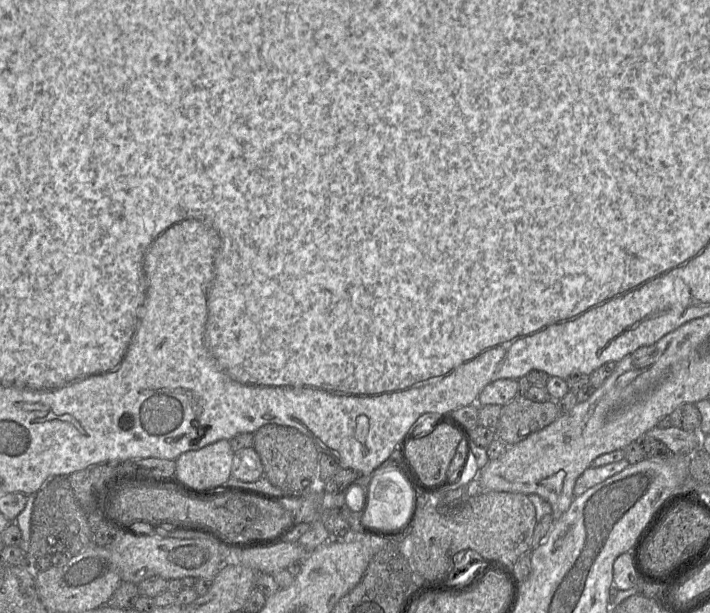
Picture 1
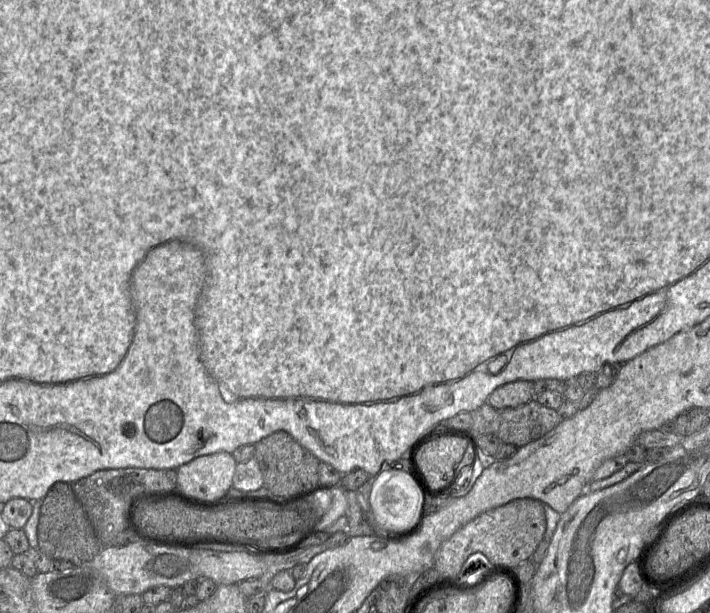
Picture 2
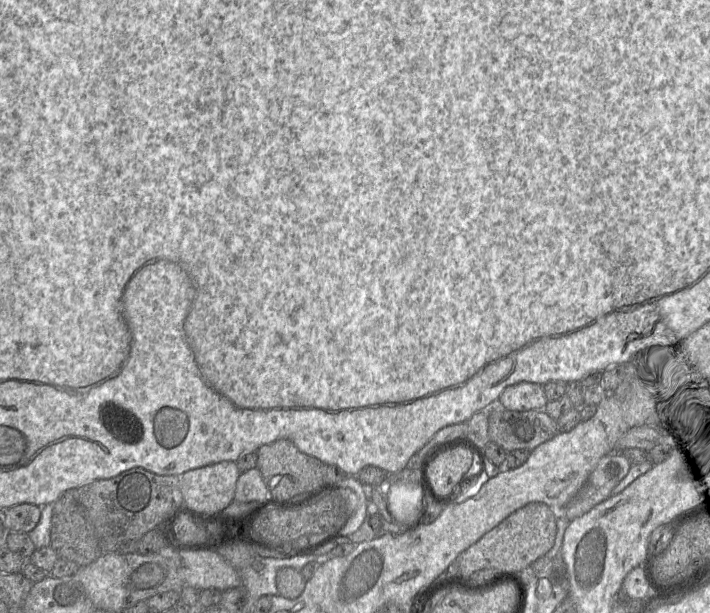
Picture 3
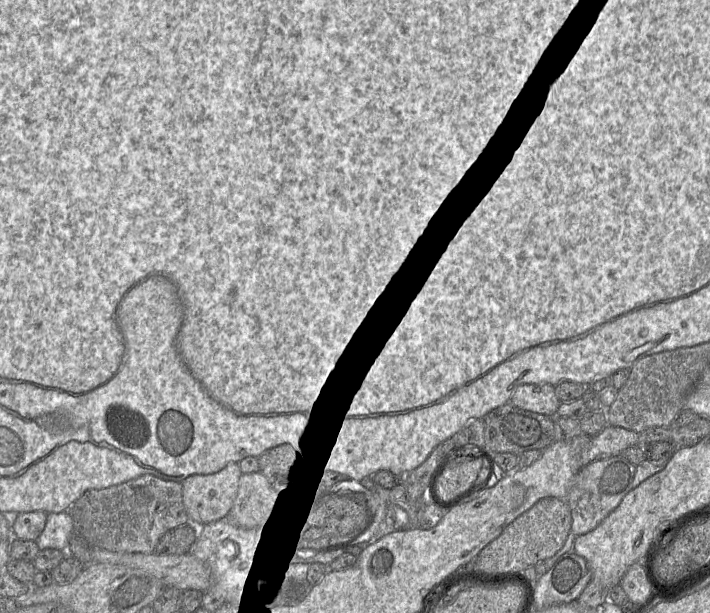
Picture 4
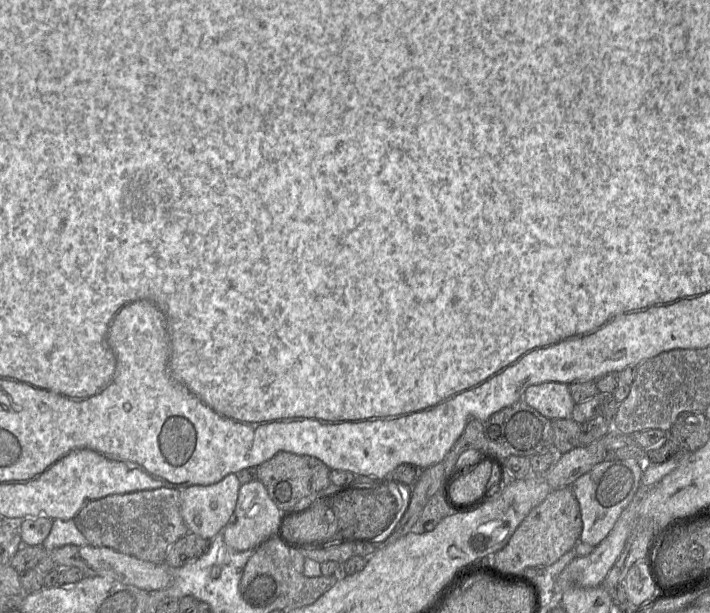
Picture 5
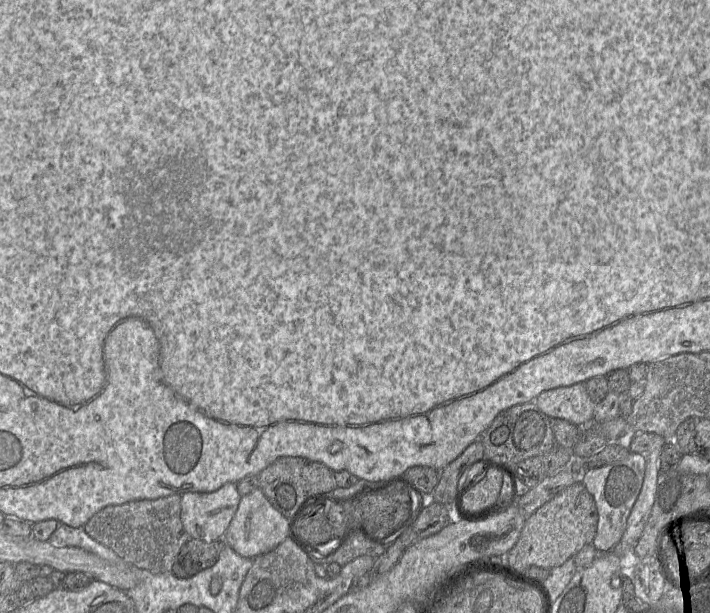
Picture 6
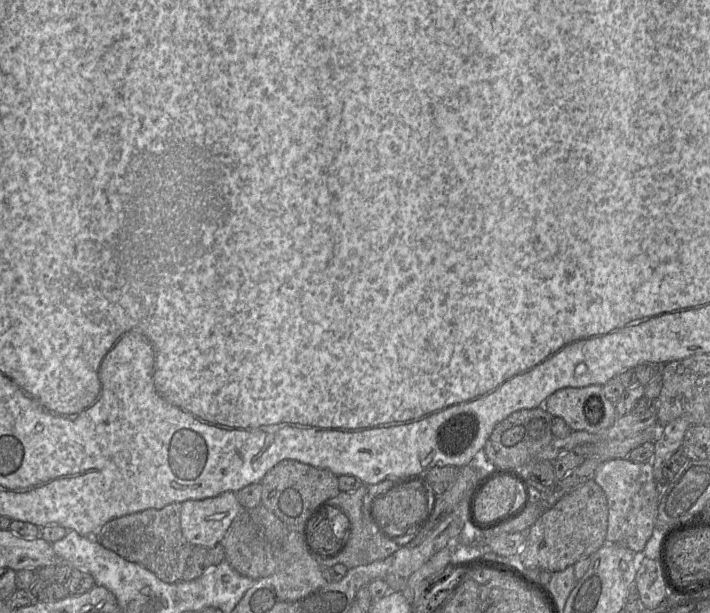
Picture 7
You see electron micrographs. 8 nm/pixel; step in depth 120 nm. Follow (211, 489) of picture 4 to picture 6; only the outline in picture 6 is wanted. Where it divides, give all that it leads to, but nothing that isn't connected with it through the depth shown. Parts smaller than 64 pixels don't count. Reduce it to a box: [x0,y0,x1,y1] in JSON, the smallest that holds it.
[181,482,241,543]

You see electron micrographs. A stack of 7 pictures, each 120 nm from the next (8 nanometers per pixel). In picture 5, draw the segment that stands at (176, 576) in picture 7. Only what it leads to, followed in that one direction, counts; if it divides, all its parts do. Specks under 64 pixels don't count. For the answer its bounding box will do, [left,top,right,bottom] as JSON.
[73,487,189,563]

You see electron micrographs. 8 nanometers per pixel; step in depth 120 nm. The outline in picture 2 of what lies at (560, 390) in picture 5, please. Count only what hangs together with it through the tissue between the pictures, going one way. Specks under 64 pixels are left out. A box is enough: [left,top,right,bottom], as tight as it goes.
[487,380,535,411]

